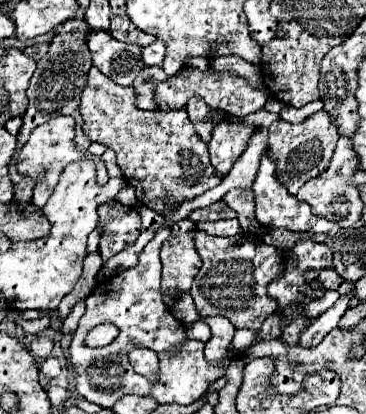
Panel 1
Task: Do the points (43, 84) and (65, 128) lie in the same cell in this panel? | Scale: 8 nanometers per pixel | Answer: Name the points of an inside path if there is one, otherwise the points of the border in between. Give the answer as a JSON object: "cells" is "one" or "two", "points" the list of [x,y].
{"cells":"two","points":[[28,141],[31,133],[39,125],[50,121],[53,117],[70,115],[76,121],[75,140],[77,149],[82,154],[88,152]]}

